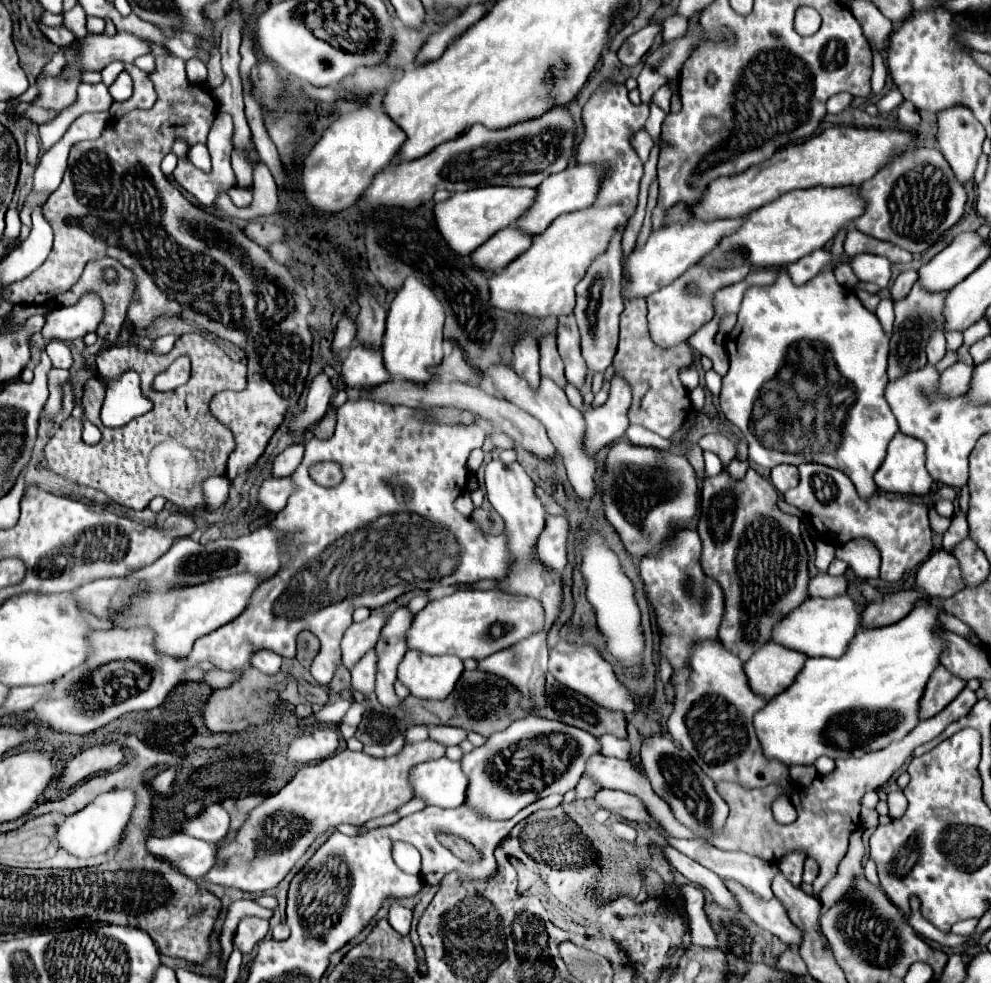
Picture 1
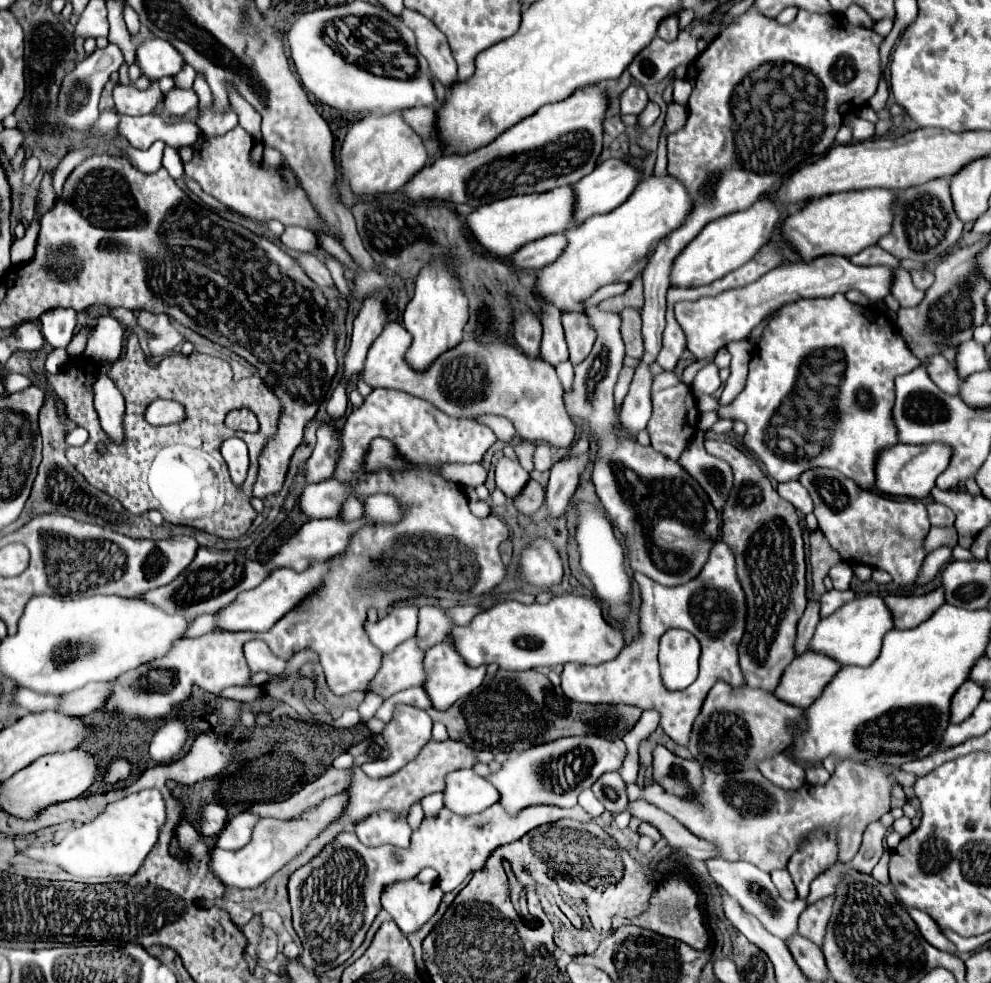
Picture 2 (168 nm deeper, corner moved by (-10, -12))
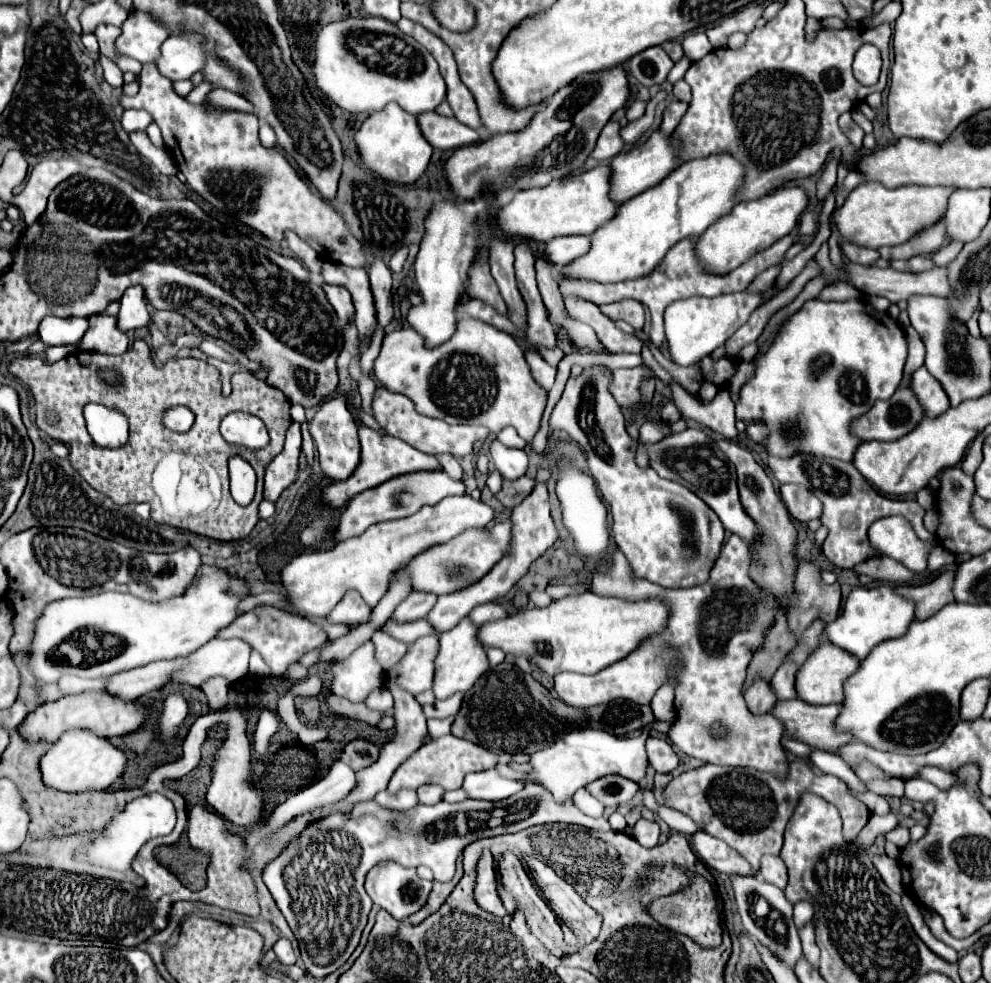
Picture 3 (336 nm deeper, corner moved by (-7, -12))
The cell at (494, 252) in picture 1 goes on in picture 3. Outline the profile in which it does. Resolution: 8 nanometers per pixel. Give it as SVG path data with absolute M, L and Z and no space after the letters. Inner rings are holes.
M559 236L545 244L545 258L553 264L567 266L579 256L587 254L591 248L589 236Z

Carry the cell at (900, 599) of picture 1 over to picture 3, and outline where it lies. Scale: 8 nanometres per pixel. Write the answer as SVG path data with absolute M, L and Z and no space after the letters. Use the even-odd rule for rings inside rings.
M945 570L927 584L899 586L899 588L895 588L895 592L917 604L917 620L927 620L929 616L939 612L943 606L955 602L953 592L951 592L951 584L955 582L953 578L955 578L955 572Z

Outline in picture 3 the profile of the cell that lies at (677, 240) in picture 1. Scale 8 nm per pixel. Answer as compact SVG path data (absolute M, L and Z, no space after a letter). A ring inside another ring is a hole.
M801 186L777 188L775 192L769 192L759 200L741 200L731 210L731 214L723 216L723 220L717 220L707 232L699 236L695 252L703 262L703 268L713 274L727 274L735 270L739 264L747 262L763 248L769 248L779 238L787 236L799 224L799 216L807 208L807 204L809 196Z

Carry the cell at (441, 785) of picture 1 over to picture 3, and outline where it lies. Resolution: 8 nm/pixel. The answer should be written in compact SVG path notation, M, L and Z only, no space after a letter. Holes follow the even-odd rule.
M497 768L467 774L463 782L463 790L469 794L469 798L475 800L505 800L513 794L517 794L525 784L521 780L509 780L503 778Z

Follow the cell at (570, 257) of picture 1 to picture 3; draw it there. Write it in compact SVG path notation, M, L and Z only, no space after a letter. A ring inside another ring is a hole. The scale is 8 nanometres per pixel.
M713 154L707 158L695 158L695 160L685 162L679 170L669 174L655 188L649 188L647 192L621 204L617 218L607 222L605 226L601 226L597 232L591 234L591 250L579 260L575 260L573 264L569 264L561 274L571 276L571 278L595 280L603 284L645 276L659 264L659 260L667 254L667 250L673 244L677 244L683 238L701 236L711 224L727 216L737 204L737 194L739 194L739 188L743 188L743 180L745 180L745 168L743 164L733 160L731 154Z

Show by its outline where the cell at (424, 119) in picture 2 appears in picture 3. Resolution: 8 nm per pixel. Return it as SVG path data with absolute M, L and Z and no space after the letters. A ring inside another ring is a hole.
M425 112L417 118L421 124L423 136L431 142L433 148L451 150L451 148L477 144L481 140L475 130L471 130L469 126L461 124L455 118L445 118L445 116L439 116L437 112Z

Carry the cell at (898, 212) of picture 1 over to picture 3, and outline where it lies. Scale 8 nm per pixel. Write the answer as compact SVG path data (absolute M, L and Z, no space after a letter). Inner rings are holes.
M939 222L933 228L921 232L919 236L915 236L913 240L901 244L901 246L893 246L893 248L881 248L879 254L885 260L907 260L911 256L929 256L933 252L937 252L941 248L941 244L947 240L945 234L945 224Z

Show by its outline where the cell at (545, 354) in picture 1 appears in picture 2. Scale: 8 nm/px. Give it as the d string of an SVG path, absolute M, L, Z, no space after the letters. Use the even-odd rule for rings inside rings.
M542 304L542 308L544 308L544 318L542 318L544 334L542 334L542 344L540 344L542 360L546 360L552 366L558 366L560 362L568 360L568 348L564 342L560 312L548 304Z

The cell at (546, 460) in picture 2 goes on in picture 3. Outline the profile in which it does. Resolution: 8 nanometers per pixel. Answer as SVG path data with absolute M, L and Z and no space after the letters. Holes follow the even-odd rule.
M593 366L593 368L585 368L585 372L577 380L573 378L567 380L563 396L551 414L547 439L550 438L553 430L561 428L585 450L589 472L595 478L597 488L603 500L607 502L611 518L613 518L611 534L617 546L623 550L635 578L645 578L663 588L699 586L709 580L709 572L721 552L721 546L725 540L723 524L717 518L717 514L691 490L683 488L677 482L659 478L653 468L643 470L635 464L635 444L625 430L625 418L619 404L607 390L607 384L609 384L607 376L609 376L609 368Z

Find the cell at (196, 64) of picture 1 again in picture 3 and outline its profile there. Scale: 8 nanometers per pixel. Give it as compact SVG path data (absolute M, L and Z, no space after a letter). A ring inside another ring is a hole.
M125 110L121 124L127 132L133 132L133 130L145 130L151 124L151 120L153 120L151 114L145 110Z

